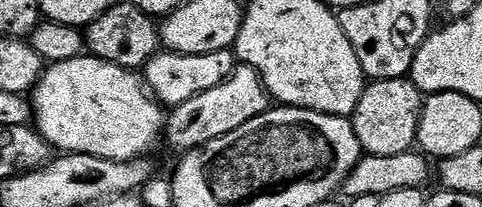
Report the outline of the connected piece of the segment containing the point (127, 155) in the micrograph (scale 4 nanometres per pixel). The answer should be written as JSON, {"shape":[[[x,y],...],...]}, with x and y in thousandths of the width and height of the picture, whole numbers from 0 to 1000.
{"shape":[[[170,266],[156,285],[139,285],[137,295],[112,295],[95,329],[93,348],[85,357],[85,377],[77,386],[75,411],[64,435],[64,565],[73,589],[77,638],[83,643],[89,676],[102,686],[112,725],[124,729],[135,749],[147,739],[197,749],[205,768],[222,768],[224,778],[280,778],[295,763],[301,749],[301,729],[309,729],[320,710],[322,681],[336,676],[336,633],[346,599],[344,531],[336,522],[326,473],[305,440],[299,386],[278,338],[257,333],[239,304],[216,295],[191,266]]]}

